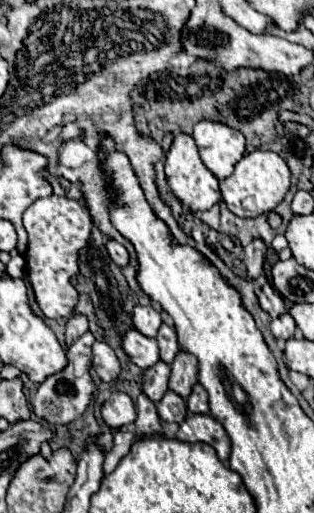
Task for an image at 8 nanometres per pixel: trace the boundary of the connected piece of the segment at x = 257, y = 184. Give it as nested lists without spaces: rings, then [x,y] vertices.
[[[271,151],[247,153],[237,165],[231,177],[221,181],[221,195],[229,211],[237,217],[257,217],[273,211],[291,187],[291,171],[285,161]]]

